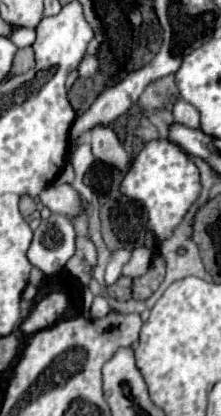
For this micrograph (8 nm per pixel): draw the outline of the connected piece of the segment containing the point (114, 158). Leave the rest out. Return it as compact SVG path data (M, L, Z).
M102 125L94 127L90 131L90 145L92 145L92 153L98 161L118 167L120 171L128 169L130 157L110 127L102 127Z

